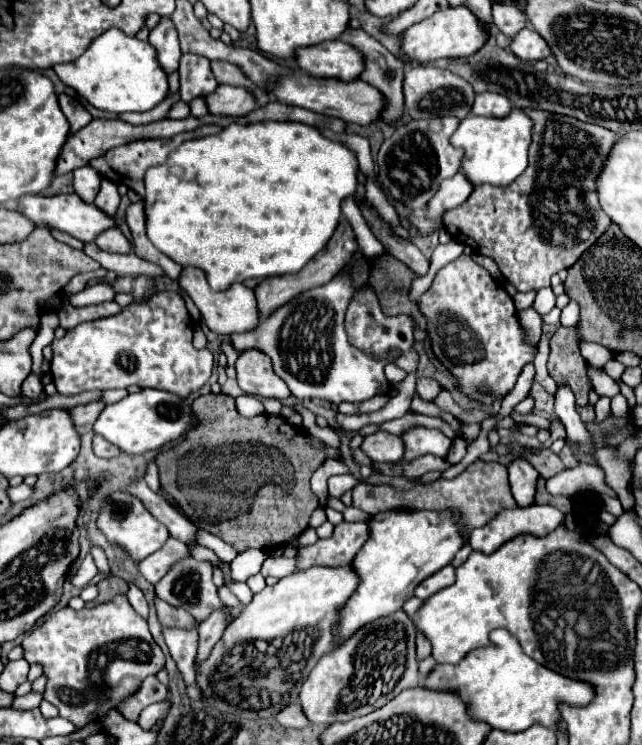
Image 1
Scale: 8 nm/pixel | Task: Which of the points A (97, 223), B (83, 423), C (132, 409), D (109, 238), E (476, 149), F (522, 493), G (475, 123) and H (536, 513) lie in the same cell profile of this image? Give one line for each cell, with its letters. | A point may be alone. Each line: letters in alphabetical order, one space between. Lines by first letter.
A
B
C
D
E G
F
H

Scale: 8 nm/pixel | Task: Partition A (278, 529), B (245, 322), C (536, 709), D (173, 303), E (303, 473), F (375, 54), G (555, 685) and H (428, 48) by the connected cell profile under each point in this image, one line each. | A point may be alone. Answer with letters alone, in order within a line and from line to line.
A E
B
C G
D
F
H

